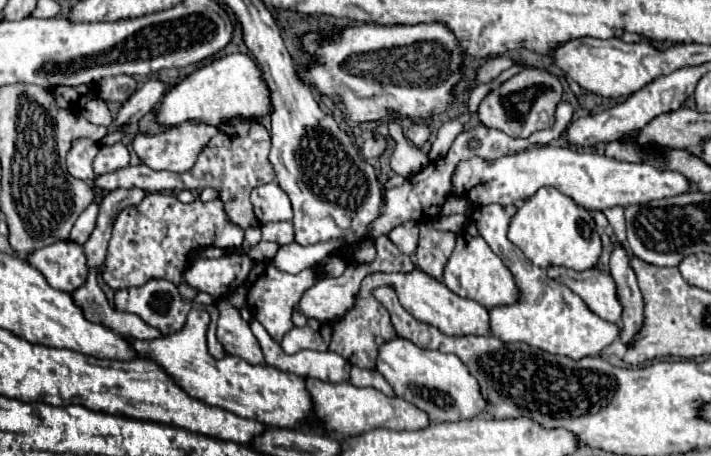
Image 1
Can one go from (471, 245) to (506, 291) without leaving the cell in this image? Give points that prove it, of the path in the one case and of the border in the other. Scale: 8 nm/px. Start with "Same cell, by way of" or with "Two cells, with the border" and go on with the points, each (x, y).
Same cell, by way of (479, 258), (484, 266), (495, 276)

